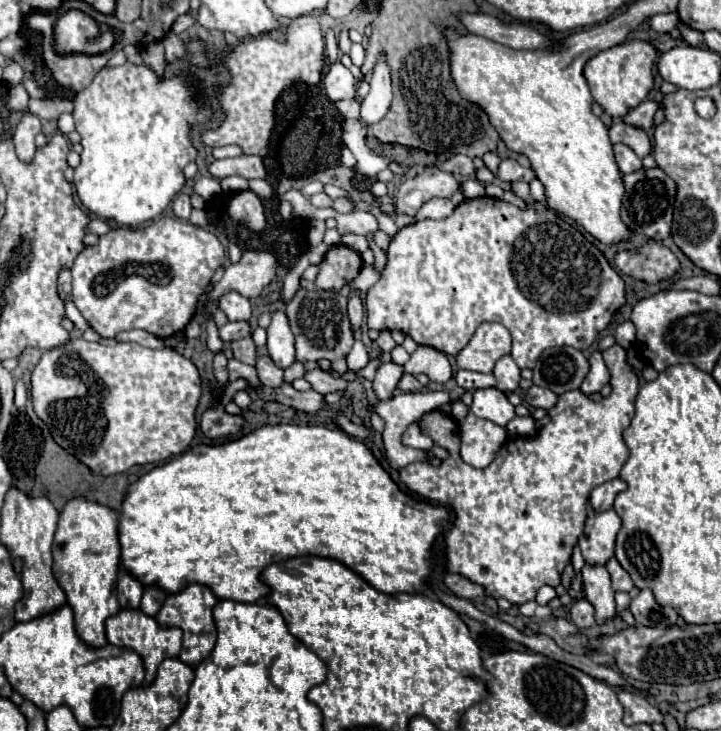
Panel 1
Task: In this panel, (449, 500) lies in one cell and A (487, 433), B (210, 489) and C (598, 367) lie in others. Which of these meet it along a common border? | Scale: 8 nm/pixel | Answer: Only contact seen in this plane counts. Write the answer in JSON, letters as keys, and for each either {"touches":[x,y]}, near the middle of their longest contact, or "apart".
{"A":{"touches":[489,463]},"B":{"touches":[433,502]},"C":{"touches":[606,366]}}

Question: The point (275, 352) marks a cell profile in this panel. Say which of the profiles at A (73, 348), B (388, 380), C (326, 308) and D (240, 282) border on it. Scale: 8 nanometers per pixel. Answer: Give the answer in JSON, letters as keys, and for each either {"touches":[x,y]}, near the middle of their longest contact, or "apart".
{"A":"apart","B":"apart","C":{"touches":[291,330]},"D":"apart"}

